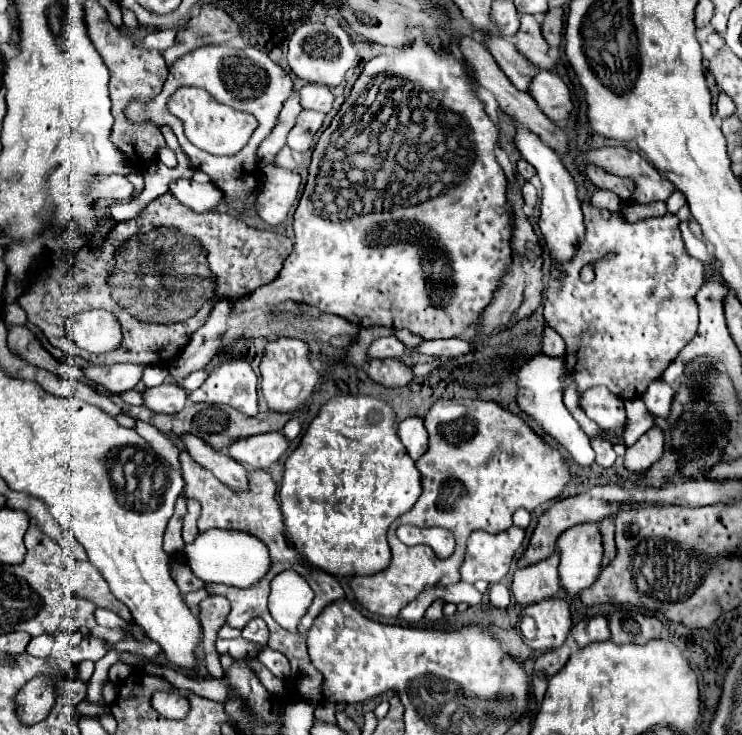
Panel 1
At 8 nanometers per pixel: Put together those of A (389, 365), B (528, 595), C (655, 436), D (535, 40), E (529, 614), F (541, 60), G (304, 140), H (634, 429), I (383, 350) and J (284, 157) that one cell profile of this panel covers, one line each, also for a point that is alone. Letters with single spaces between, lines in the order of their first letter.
A
B
C
D F
E
G
H
I
J

